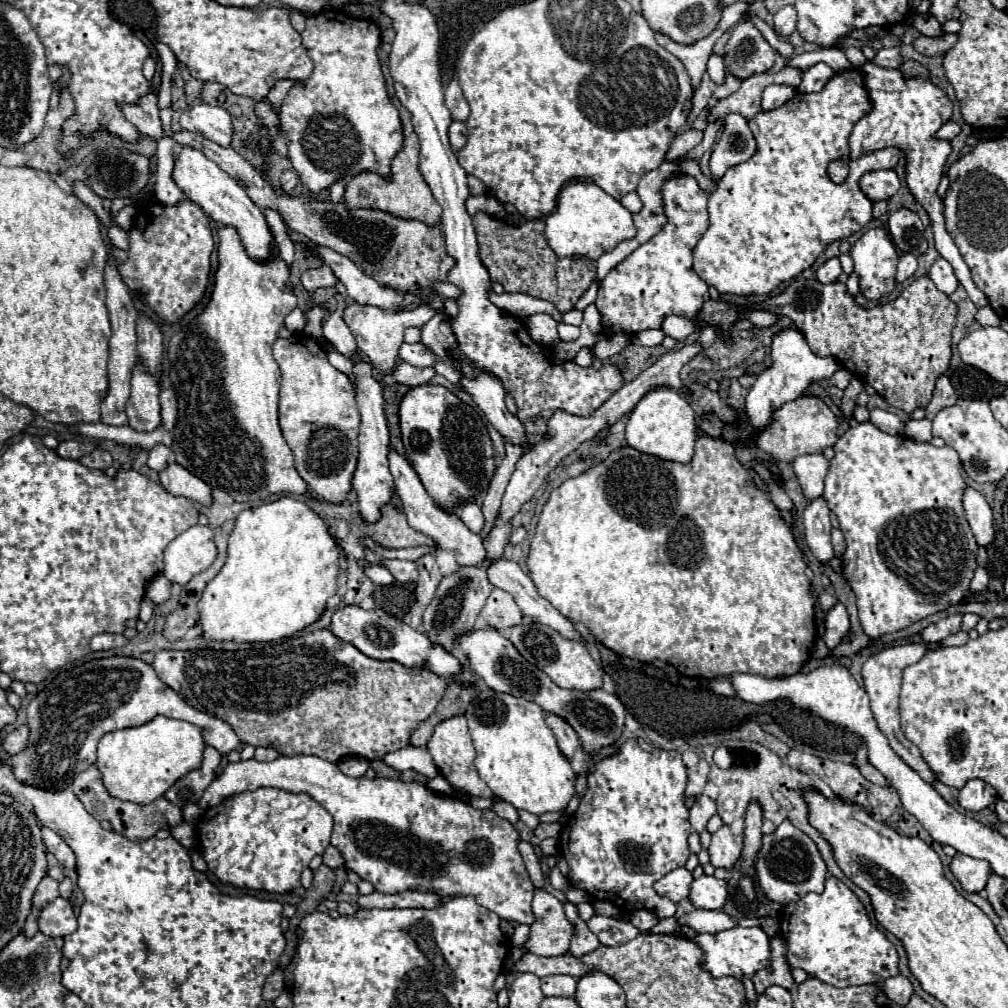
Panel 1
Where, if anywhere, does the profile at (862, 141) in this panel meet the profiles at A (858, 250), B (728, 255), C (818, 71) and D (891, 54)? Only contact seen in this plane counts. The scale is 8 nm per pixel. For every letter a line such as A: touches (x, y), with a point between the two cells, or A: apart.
A: apart
B: touches (848, 139)
C: apart
D: touches (883, 66)

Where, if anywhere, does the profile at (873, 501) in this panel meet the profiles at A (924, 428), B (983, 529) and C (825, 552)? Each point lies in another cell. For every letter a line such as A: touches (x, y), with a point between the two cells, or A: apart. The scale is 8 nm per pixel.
A: touches (916, 440)
B: touches (967, 520)
C: touches (826, 503)

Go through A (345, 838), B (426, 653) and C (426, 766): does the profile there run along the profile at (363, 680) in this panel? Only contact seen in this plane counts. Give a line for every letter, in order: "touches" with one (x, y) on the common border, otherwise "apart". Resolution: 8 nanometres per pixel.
A: touches (309, 754)
B: touches (385, 659)
C: touches (395, 750)

